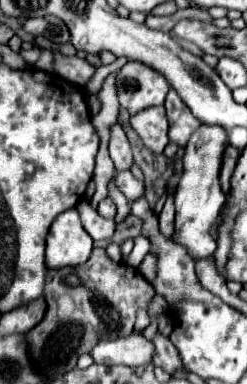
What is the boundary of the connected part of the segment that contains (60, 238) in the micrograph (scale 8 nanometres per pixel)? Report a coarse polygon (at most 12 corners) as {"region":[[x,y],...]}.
{"region":[[76,208],[56,216],[46,240],[46,266],[78,266],[92,238]]}

